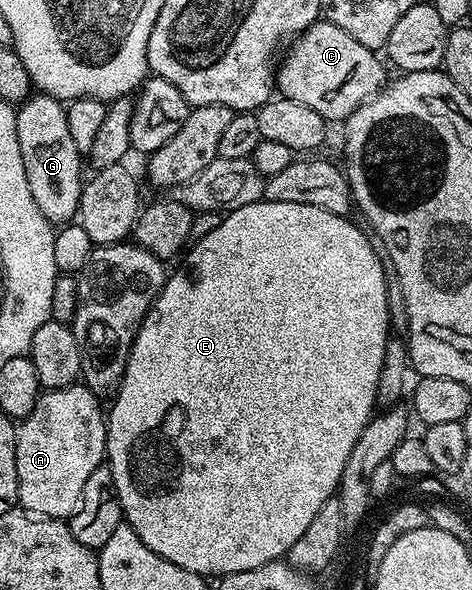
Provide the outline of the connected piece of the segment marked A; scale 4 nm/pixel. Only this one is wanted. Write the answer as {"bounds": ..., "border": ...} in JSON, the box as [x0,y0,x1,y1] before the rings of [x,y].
{"bounds":[16,381,108,520],"border":[[[77,381],[69,387],[45,390],[34,405],[34,409],[16,428],[16,460],[18,461],[18,503],[23,510],[46,519],[67,520],[80,505],[82,489],[94,469],[106,459],[108,450],[108,425],[101,396],[96,395],[83,382]]]}

